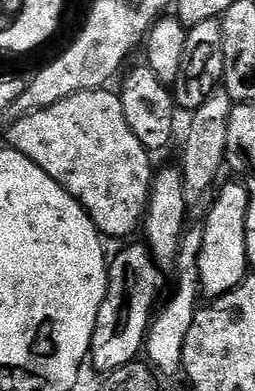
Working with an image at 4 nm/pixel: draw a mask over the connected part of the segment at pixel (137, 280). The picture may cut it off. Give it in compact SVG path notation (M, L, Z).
M147 244L128 245L115 258L108 263L108 290L104 296L102 307L98 311L98 323L94 323L94 335L92 336L92 352L90 354L90 365L107 375L118 371L118 367L126 367L126 363L137 360L144 348L144 340L148 338L148 327L152 324L154 310L157 308L156 292L160 289L160 276L162 270L157 265Z

